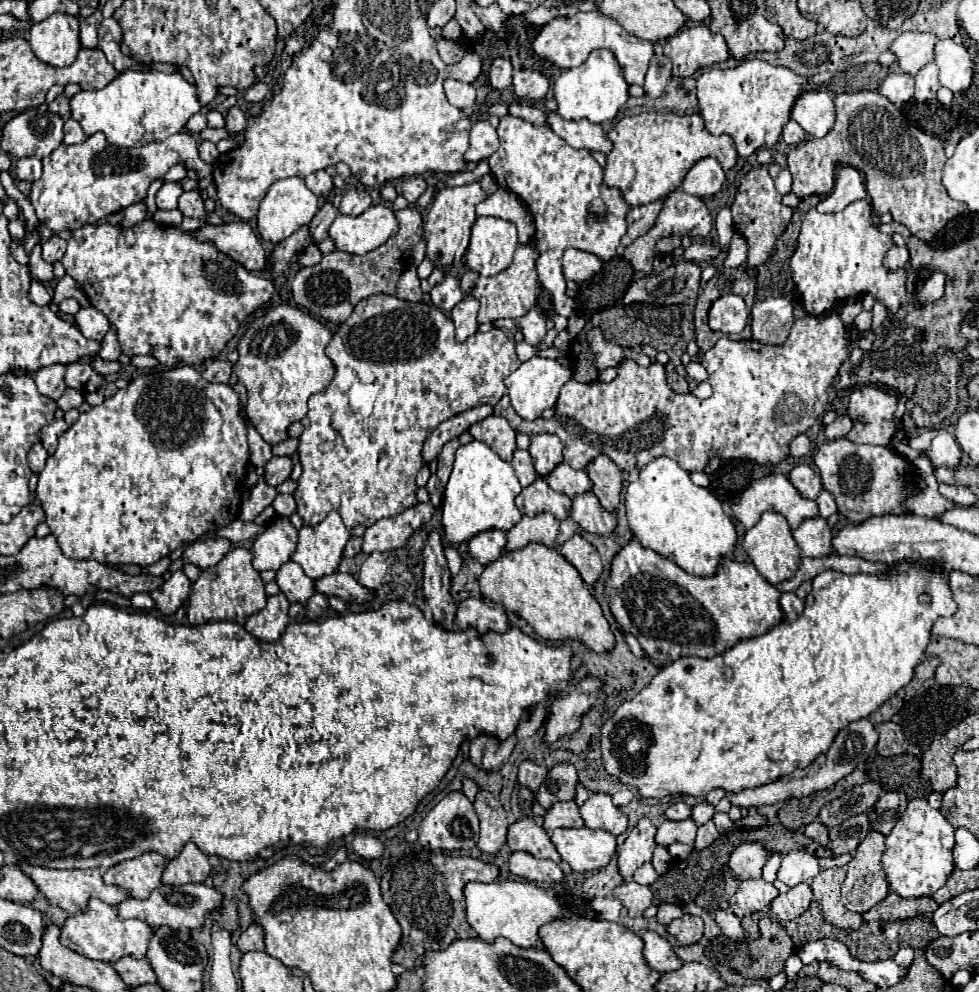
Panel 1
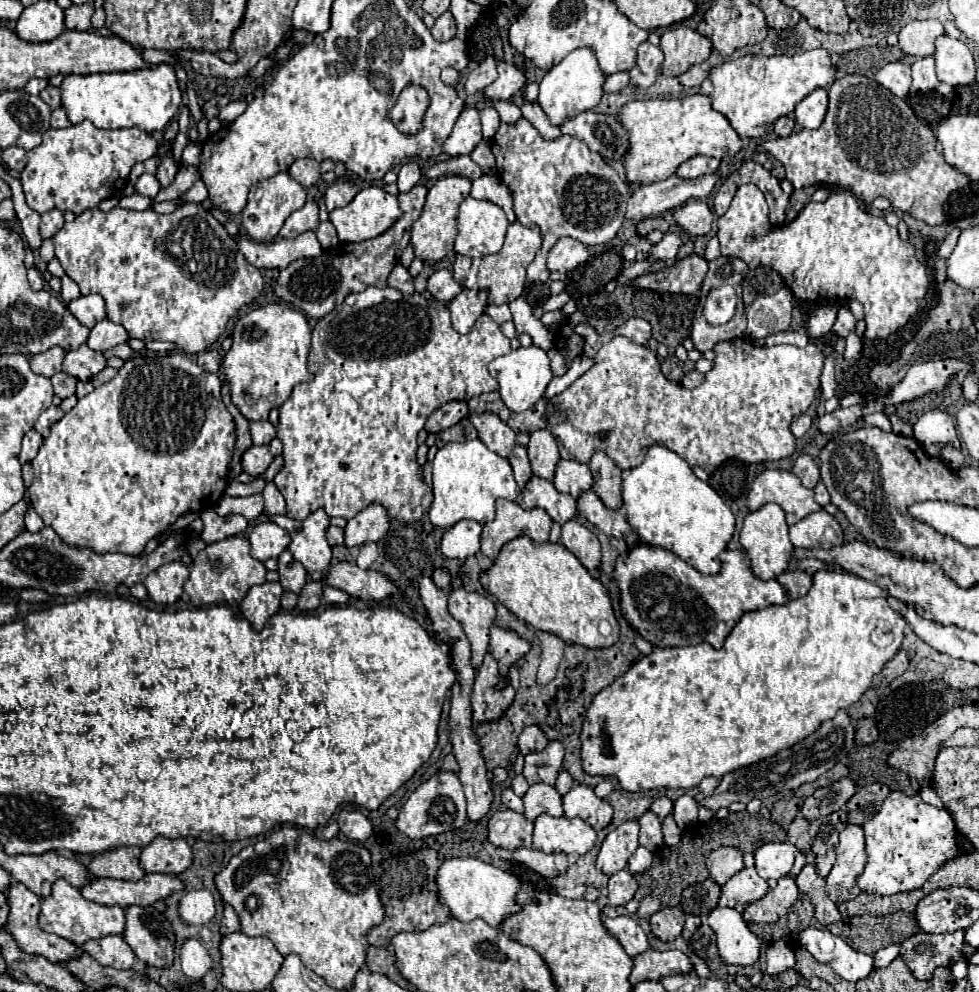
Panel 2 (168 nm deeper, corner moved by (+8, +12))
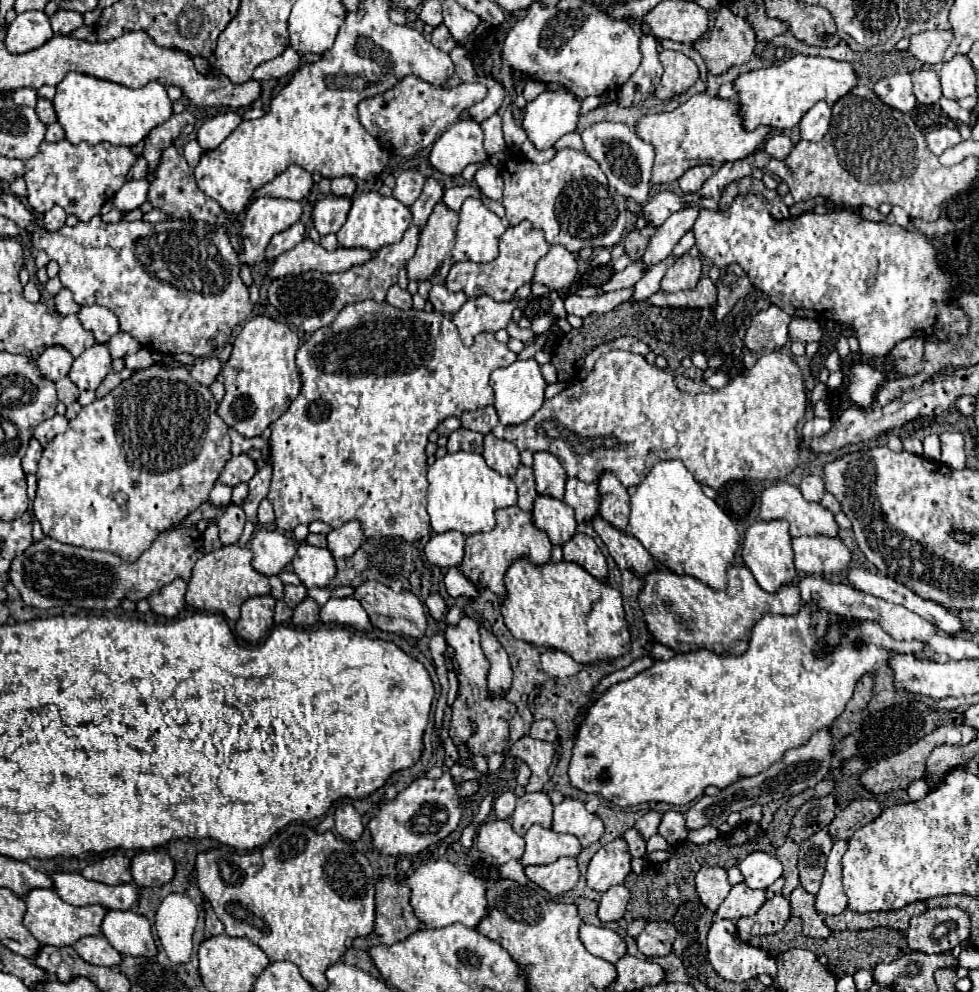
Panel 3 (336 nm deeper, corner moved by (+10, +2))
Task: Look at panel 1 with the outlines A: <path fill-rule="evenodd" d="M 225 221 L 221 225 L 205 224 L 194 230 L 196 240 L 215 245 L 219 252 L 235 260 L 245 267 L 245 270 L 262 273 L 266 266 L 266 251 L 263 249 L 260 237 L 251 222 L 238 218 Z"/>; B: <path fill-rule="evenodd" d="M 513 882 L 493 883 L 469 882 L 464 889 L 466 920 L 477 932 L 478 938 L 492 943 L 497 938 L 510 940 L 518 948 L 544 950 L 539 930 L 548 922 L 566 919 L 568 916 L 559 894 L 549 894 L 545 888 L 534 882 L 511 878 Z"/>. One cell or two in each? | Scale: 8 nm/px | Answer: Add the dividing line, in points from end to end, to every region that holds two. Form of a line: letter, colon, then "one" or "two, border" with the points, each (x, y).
A: one
B: one

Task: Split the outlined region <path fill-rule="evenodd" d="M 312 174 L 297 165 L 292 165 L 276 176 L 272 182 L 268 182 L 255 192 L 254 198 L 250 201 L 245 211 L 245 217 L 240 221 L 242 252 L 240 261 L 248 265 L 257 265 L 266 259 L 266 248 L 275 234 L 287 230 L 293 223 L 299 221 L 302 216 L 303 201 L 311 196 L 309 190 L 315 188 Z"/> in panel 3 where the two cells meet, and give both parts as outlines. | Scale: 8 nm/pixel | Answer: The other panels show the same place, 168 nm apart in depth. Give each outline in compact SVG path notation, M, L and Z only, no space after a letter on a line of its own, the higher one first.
M292 165L276 176L272 182L268 182L262 188L255 192L257 195L273 196L275 198L287 198L303 202L311 196L309 190L315 188L312 174L297 165Z
M257 195L250 201L245 211L245 217L240 221L242 242L242 252L240 261L248 265L257 265L266 259L266 248L275 234L287 230L293 223L299 221L302 216L302 205L300 201L289 200L287 198L275 198L273 196Z

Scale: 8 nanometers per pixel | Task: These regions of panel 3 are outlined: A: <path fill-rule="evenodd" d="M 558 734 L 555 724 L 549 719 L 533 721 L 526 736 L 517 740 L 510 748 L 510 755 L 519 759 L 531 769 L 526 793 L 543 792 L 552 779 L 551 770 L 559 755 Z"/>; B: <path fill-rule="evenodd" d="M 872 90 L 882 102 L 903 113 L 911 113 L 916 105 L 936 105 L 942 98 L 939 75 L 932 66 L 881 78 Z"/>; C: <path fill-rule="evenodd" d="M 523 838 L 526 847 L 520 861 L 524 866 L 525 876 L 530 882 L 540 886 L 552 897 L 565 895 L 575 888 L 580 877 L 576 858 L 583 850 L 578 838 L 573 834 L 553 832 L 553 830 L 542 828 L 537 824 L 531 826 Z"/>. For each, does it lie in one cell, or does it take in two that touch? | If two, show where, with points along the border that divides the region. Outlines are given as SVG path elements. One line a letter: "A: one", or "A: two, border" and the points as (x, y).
A: two, border (527, 735), (537, 740), (551, 741), (556, 744)
B: two, border (912, 73), (911, 83), (914, 97), (918, 104)
C: two, border (575, 859), (563, 856), (551, 863), (524, 866)

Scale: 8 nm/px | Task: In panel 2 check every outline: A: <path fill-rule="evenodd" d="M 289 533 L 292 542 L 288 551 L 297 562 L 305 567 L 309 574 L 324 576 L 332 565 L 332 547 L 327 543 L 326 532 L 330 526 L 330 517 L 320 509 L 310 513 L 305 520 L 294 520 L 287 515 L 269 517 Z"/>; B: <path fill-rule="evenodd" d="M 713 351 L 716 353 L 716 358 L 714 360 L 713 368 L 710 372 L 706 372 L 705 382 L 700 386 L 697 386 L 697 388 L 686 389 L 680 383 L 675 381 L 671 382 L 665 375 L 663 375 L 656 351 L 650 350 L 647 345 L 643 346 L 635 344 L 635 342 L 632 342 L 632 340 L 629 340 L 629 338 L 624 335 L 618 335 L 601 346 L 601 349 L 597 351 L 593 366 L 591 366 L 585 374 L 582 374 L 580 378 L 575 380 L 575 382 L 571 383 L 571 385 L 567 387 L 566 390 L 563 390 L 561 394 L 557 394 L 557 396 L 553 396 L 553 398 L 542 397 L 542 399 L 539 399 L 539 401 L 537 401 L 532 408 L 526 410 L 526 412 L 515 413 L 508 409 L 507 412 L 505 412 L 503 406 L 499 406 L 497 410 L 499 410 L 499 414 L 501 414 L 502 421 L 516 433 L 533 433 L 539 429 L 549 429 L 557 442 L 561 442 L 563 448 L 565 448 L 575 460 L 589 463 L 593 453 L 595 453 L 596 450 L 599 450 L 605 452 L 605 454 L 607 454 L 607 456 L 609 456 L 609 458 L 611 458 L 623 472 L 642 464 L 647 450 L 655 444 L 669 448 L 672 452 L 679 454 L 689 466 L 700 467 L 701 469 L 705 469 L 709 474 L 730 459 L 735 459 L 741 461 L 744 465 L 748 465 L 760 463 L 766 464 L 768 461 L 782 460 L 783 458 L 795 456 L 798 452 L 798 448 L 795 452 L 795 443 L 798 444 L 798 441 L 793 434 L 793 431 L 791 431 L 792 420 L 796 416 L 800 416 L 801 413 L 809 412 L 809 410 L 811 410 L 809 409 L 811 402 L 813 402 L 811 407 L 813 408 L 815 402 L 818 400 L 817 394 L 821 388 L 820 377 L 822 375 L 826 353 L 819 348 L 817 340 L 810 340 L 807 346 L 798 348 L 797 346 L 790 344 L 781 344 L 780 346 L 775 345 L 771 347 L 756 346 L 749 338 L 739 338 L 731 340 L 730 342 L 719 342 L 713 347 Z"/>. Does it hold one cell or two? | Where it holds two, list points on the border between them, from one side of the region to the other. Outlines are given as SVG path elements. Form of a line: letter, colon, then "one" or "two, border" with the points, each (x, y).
A: one
B: one

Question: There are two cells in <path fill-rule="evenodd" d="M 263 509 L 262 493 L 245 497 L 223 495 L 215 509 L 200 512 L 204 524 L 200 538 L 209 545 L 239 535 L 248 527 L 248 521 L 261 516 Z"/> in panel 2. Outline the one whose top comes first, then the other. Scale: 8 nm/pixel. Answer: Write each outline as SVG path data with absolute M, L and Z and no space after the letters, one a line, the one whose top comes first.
M262 493L251 494L245 497L231 497L223 495L219 504L215 506L215 512L221 517L229 514L241 514L247 521L255 520L261 516L264 509L264 500Z
M215 509L203 510L200 512L204 528L200 535L207 545L219 542L228 536L236 536L244 532L248 527L248 521L241 514L229 514L221 517Z

